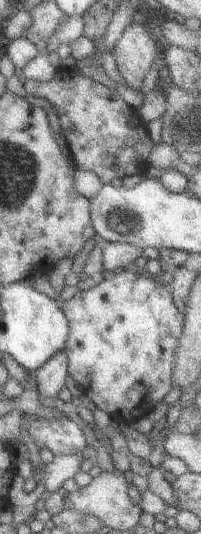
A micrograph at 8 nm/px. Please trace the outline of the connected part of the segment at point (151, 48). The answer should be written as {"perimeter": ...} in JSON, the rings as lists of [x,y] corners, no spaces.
{"perimeter":[[[131,22],[112,49],[112,58],[126,87],[138,93],[143,76],[156,64],[160,46],[147,25]]]}

